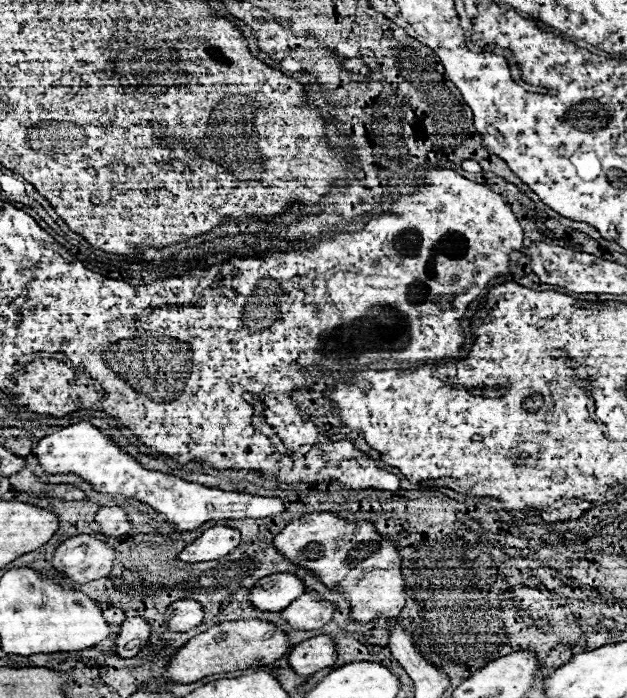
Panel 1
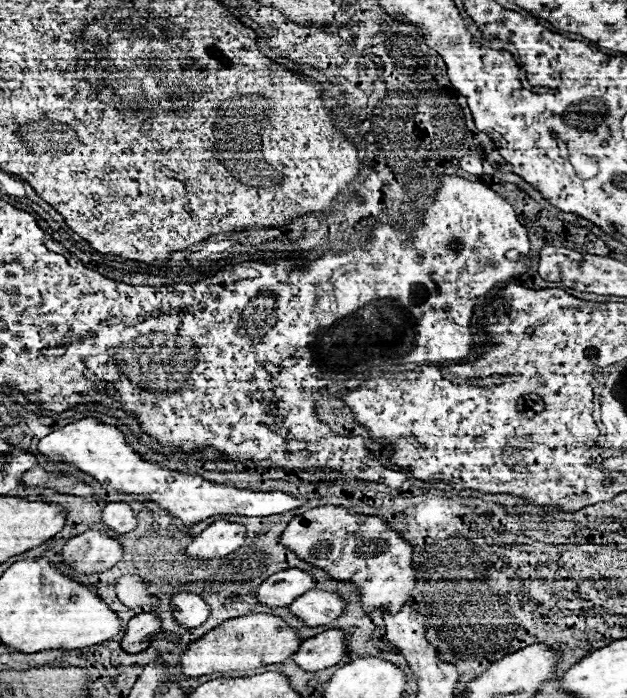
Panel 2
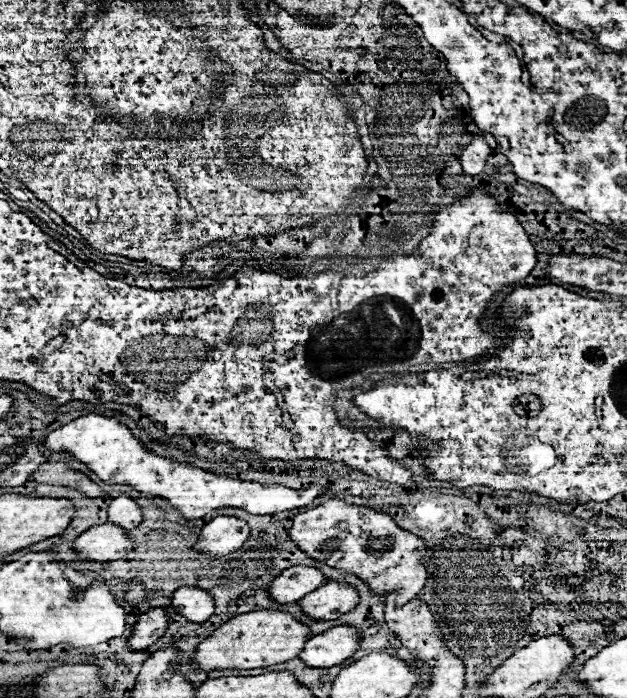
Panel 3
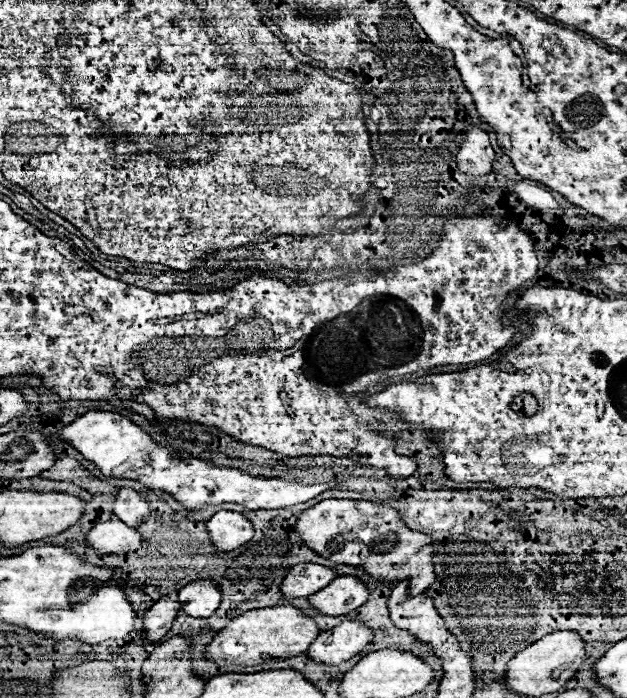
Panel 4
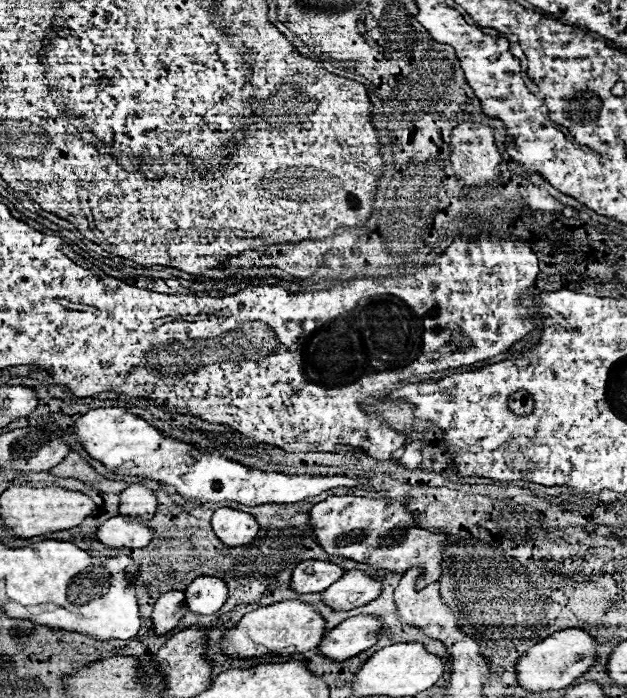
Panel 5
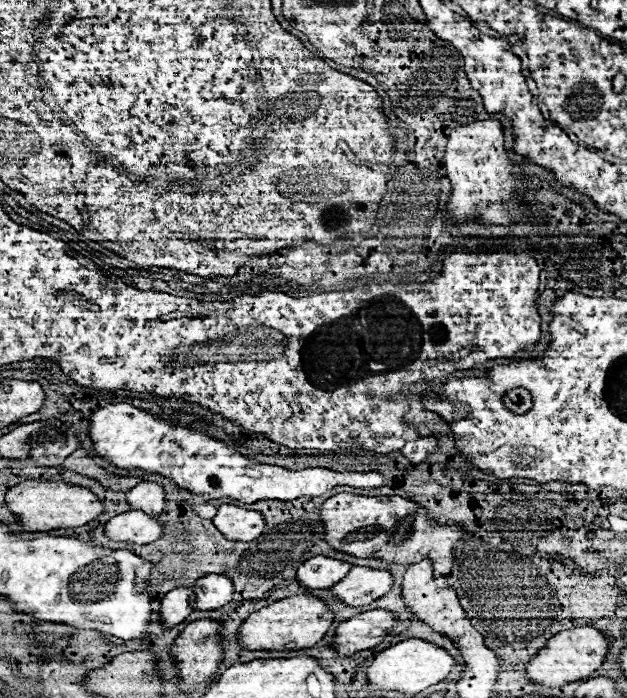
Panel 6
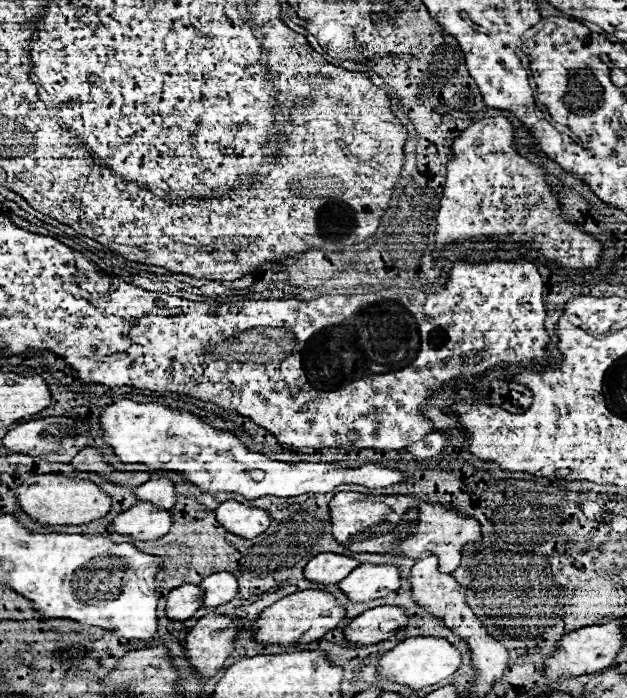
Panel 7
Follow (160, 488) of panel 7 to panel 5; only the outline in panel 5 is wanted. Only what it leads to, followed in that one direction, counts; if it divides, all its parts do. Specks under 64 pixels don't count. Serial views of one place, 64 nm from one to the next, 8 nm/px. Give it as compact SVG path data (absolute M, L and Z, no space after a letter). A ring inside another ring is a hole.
M132 484L120 492L120 514L122 516L144 516L150 520L158 508L158 500L152 488L142 484Z

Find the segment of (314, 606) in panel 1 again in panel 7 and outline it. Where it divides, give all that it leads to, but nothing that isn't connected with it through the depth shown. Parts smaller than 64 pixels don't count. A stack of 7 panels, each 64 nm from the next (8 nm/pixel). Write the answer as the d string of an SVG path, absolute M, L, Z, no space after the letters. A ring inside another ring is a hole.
M360 564L338 586L352 602L384 598L400 588L400 568L394 564Z

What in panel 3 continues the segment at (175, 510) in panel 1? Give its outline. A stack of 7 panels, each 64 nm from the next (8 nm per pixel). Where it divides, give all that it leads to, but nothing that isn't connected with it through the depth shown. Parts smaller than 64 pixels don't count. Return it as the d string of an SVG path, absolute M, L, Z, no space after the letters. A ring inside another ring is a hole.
M86 414L82 418L72 420L70 424L50 432L44 440L44 446L54 452L70 452L80 462L88 464L92 472L96 472L106 484L128 484L150 498L162 496L168 498L174 508L178 508L186 520L202 518L210 510L232 506L244 508L250 514L276 514L292 508L300 508L310 504L316 496L324 494L326 488L312 486L306 490L286 488L282 484L264 486L258 482L246 482L240 478L232 478L228 474L210 474L202 468L170 462L156 452L150 452L134 434L132 430L116 418L100 416L100 414Z

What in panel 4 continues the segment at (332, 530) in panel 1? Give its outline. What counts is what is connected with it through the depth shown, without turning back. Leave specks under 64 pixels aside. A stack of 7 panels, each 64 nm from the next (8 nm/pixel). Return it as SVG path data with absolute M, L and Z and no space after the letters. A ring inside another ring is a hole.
M348 498L322 500L300 514L296 530L316 554L330 558L332 562L360 566L380 582L408 578L412 596L424 592L432 584L432 580L436 580L432 564L432 536L422 534L418 530L410 530L400 518L400 514L386 502ZM314 528L318 532L314 532Z

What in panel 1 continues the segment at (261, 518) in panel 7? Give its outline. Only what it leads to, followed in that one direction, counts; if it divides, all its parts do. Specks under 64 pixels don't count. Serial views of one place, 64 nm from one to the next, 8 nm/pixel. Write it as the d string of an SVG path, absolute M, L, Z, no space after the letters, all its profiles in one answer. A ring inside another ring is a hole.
M216 524L208 528L200 538L196 538L192 544L188 544L178 558L184 562L210 562L218 560L226 554L230 554L240 544L240 532L230 526Z

